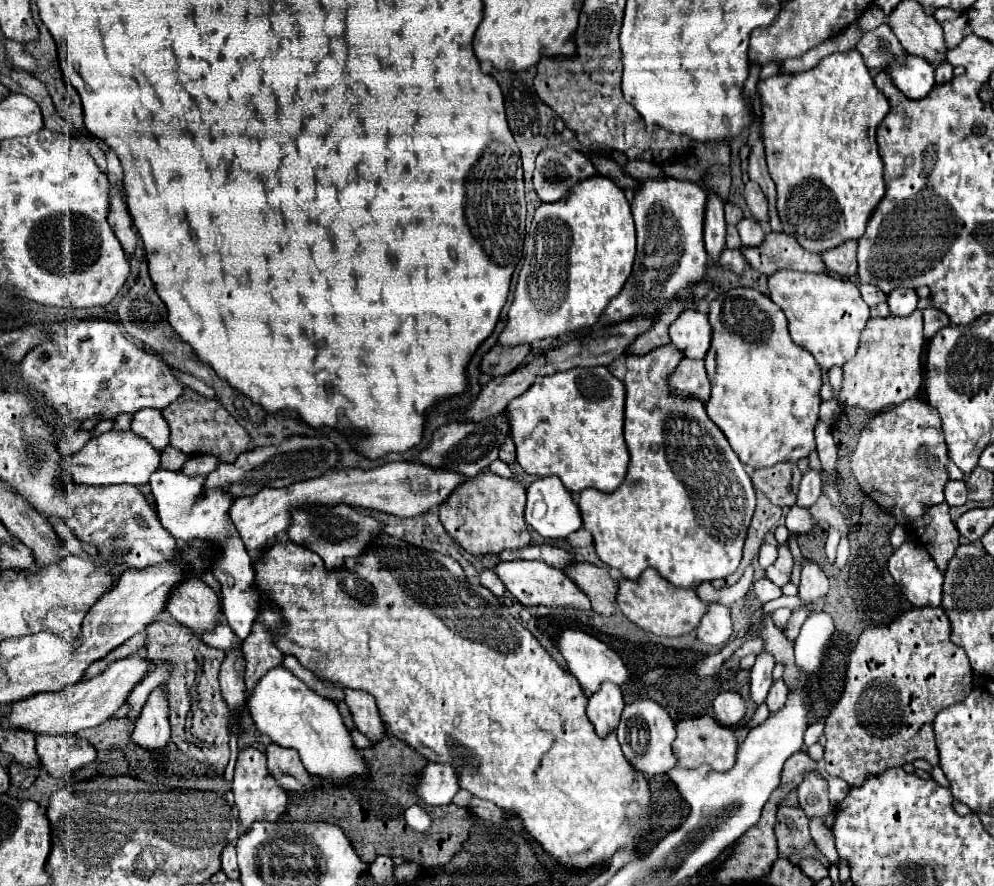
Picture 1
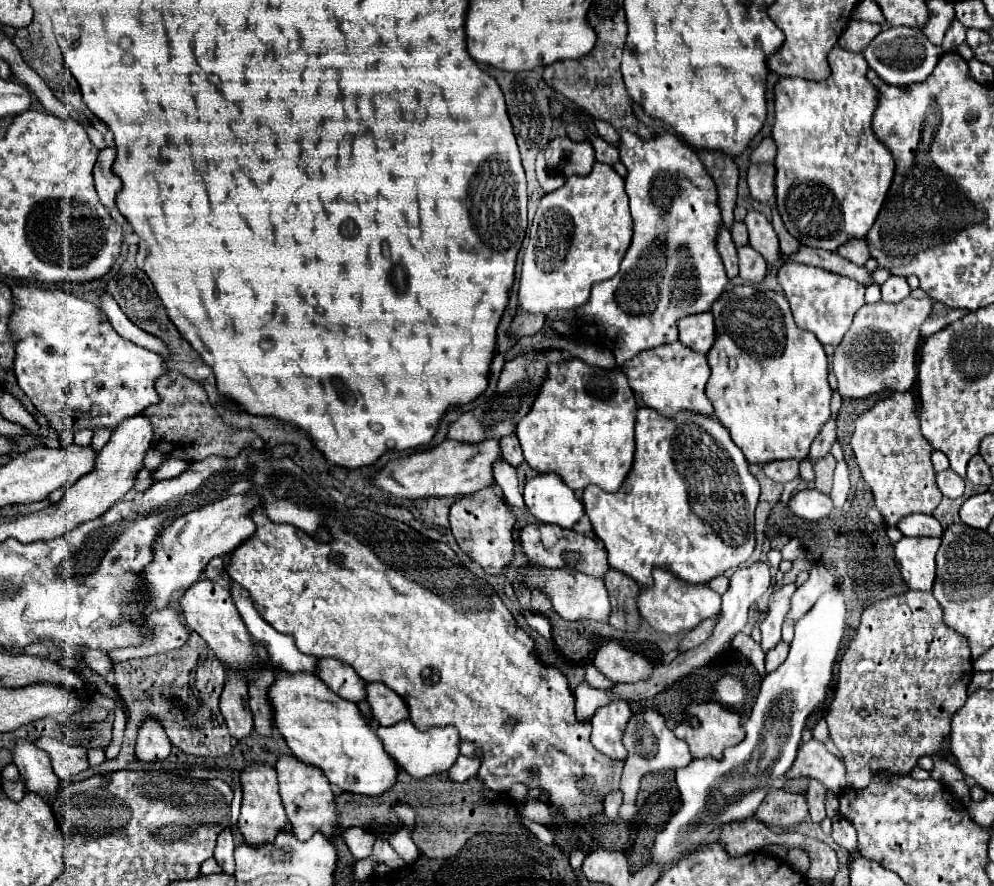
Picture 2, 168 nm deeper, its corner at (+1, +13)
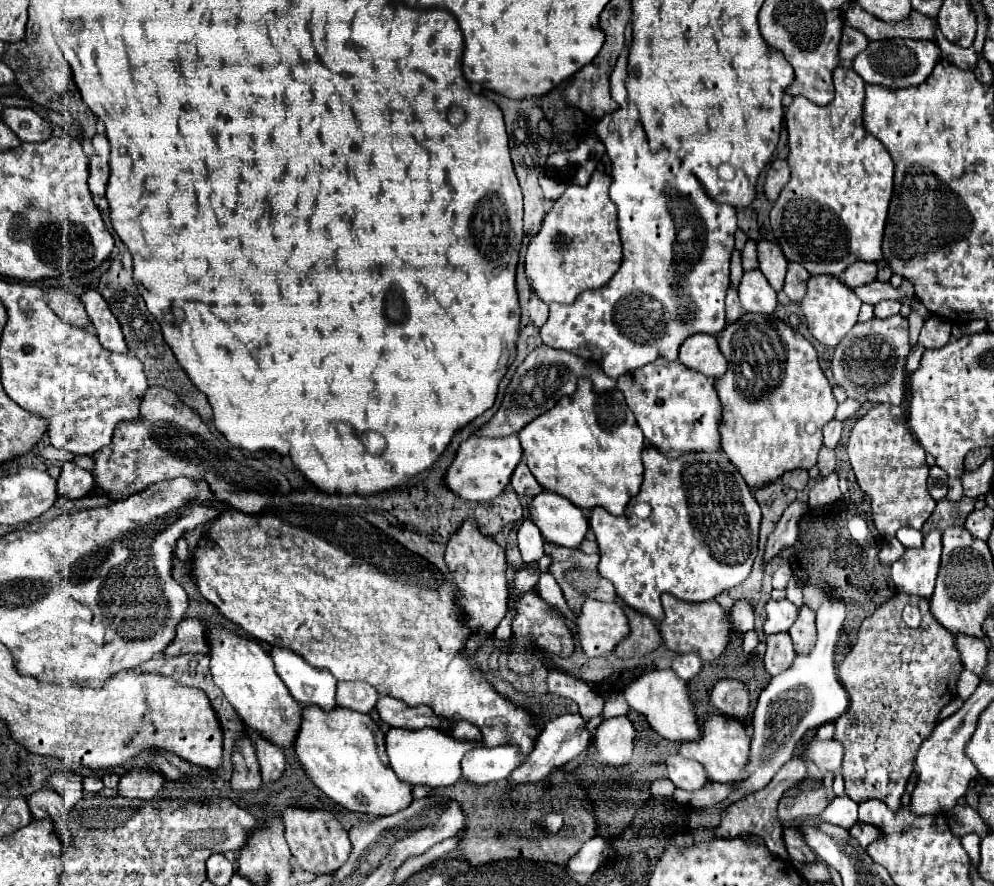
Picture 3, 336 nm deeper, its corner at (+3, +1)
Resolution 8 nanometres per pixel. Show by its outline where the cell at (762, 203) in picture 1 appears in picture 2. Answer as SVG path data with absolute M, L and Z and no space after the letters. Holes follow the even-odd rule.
M754 163L754 165L750 165L750 169L748 169L750 195L756 201L768 203L774 197L774 177L776 177L774 163Z

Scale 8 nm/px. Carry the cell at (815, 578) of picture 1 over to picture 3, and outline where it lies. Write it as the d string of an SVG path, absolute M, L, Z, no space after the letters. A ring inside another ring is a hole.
M802 605L802 607L800 607L798 619L796 619L796 623L790 627L788 635L792 637L794 649L796 649L798 653L806 653L806 651L814 645L814 639L816 639L814 611L812 611L808 605Z

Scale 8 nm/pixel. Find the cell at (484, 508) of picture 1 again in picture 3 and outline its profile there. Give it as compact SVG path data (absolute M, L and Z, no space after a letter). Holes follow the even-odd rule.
M466 519L462 527L450 537L446 555L444 555L448 567L454 573L456 585L462 589L460 605L472 617L468 623L472 629L476 629L474 639L466 645L466 651L478 651L478 647L484 645L484 639L488 633L496 629L500 619L504 617L508 609L508 583L506 583L506 571L508 571L508 559L506 559L506 549L498 545L494 539L486 539L478 527L474 527L472 519Z

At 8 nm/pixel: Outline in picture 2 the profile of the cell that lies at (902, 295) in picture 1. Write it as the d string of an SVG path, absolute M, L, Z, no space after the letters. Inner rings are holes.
M890 277L884 285L882 285L882 301L886 303L896 303L902 301L910 295L910 285L906 283L904 277Z

